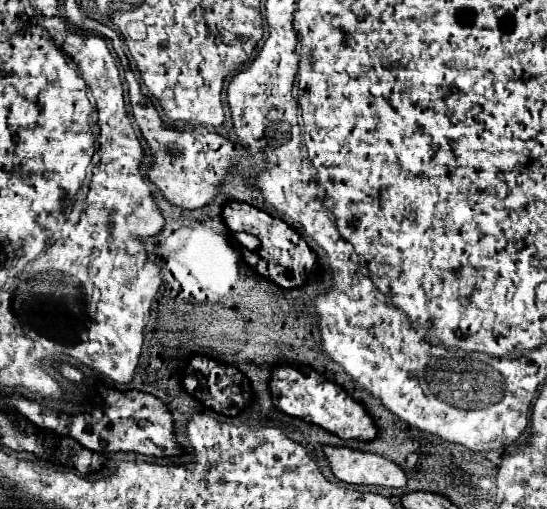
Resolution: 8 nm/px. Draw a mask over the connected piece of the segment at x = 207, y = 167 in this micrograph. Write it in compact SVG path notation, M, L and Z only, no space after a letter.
M130 79L130 103L136 123L142 127L142 137L146 139L150 153L154 157L152 165L148 167L148 179L162 191L162 195L178 207L184 209L200 209L210 203L216 195L216 185L224 181L228 169L240 157L242 149L234 147L228 139L210 133L208 129L192 129L192 131L176 131L176 129L156 129L160 117L154 109L150 97L146 97L140 89L138 79Z

